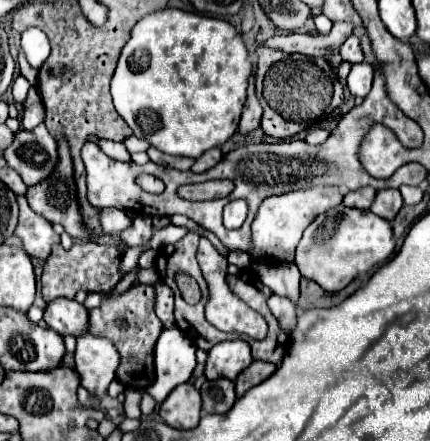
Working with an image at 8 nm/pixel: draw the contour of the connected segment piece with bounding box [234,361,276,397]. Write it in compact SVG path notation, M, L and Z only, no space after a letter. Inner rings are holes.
M252 361L250 367L246 367L238 379L234 381L236 383L236 395L242 397L250 387L262 383L264 379L268 379L272 373L276 371L276 365L274 363L268 363L268 361Z

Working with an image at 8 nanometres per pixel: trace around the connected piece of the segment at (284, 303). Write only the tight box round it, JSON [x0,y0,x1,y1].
[268,295,296,335]

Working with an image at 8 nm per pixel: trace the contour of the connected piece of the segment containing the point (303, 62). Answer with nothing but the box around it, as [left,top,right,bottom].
[262,57,332,139]

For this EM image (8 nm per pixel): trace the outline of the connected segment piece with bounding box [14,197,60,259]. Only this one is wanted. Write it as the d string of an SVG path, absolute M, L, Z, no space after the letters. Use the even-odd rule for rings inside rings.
M18 197L18 205L20 205L20 219L14 235L22 239L24 251L30 257L46 259L50 255L52 245L56 245L60 237L54 233L52 225L42 215L30 209L26 197Z

